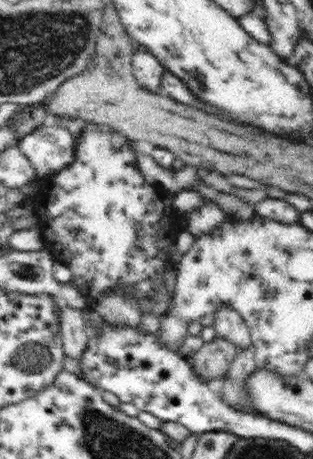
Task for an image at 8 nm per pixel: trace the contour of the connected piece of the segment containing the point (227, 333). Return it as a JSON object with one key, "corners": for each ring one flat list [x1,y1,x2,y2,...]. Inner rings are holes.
{"corners":[[229,305,218,307,214,313,213,328,217,337,231,341,238,350,246,349,251,345,251,333,242,316]]}

